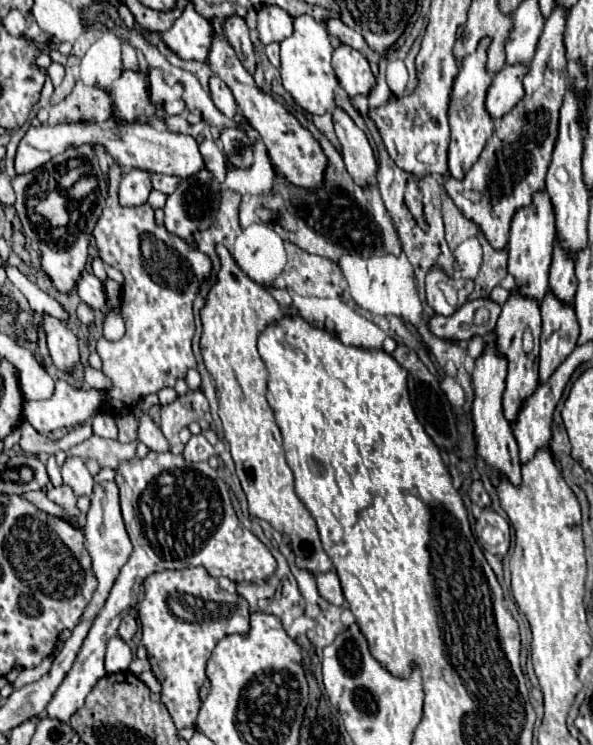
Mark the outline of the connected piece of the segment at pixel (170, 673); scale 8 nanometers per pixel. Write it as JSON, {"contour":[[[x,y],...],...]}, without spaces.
{"contour":[[[202,566],[186,568],[186,570],[162,570],[150,574],[144,580],[144,600],[138,604],[138,618],[142,624],[142,640],[140,646],[148,652],[148,662],[152,666],[154,676],[162,684],[160,700],[168,708],[176,728],[190,728],[196,722],[198,710],[202,706],[200,688],[206,680],[206,662],[214,650],[214,646],[230,634],[248,636],[250,630],[250,608],[248,602],[240,594],[230,594],[218,586],[218,580],[212,578]]]}

